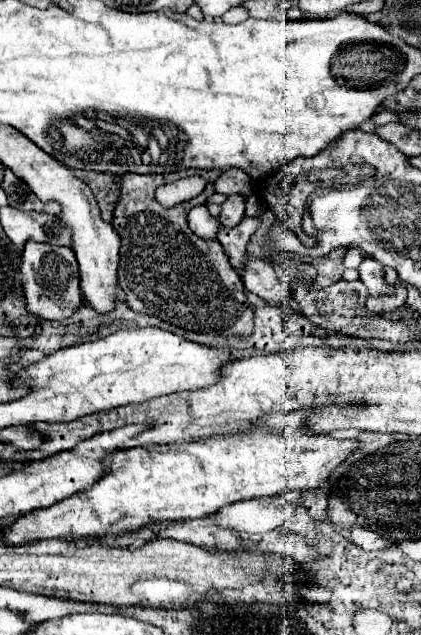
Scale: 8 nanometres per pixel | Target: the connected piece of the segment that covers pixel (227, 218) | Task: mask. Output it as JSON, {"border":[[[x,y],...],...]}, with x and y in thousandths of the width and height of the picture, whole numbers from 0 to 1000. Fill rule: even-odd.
{"border":[[[556,306],[556,309],[542,309],[537,318],[523,324],[523,340],[518,346],[532,353],[532,356],[561,356],[575,343],[580,343],[580,312]]]}

